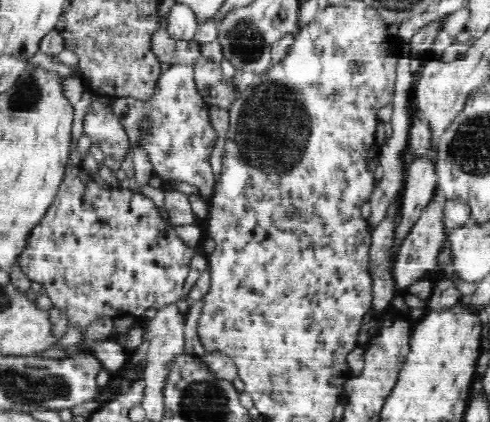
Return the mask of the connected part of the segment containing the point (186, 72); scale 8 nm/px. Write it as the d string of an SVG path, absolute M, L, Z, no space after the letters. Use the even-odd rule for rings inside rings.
M170 65L165 72L160 74L154 94L146 103L138 101L132 96L116 97L112 104L112 111L123 123L129 137L130 148L139 146L139 148L143 148L147 152L149 163L152 165L155 176L162 179L165 183L179 181L195 186L199 189L200 195L205 200L208 200L213 195L216 182L212 174L210 158L213 146L215 146L215 141L217 140L217 131L209 123L208 104L199 94L193 74L193 66L191 65ZM143 112L150 116L150 119L153 121L153 128L144 139L141 139L139 131L137 131L137 122L139 122Z

